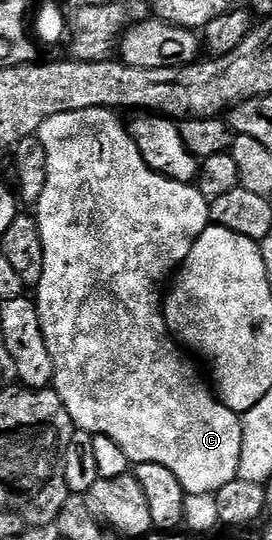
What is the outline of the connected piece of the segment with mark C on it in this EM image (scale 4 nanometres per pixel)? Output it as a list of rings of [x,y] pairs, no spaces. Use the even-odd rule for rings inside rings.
[[[111,108],[54,114],[54,118],[46,118],[42,122],[38,133],[42,146],[46,146],[46,190],[44,199],[34,205],[34,215],[42,234],[44,251],[44,273],[40,285],[34,290],[34,299],[42,322],[42,334],[46,338],[52,359],[52,384],[54,391],[62,398],[73,425],[79,431],[91,432],[93,436],[114,438],[114,442],[122,446],[126,458],[133,465],[159,462],[160,465],[168,467],[178,478],[178,482],[182,482],[188,494],[215,494],[222,490],[222,486],[226,486],[226,482],[238,477],[238,462],[242,458],[242,416],[241,413],[226,407],[214,395],[213,389],[200,381],[200,376],[192,369],[191,362],[183,356],[185,353],[181,345],[169,332],[164,317],[166,285],[190,254],[194,242],[198,242],[198,238],[210,226],[210,202],[202,195],[199,187],[167,180],[162,174],[150,170],[132,140],[132,133],[126,127],[125,121],[123,124],[116,116],[119,115]]]

